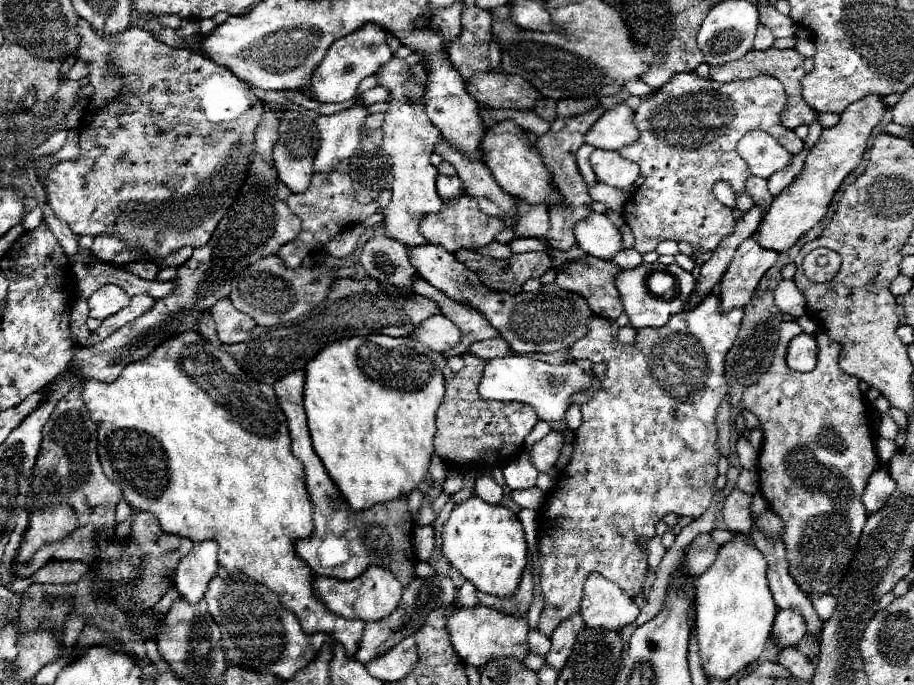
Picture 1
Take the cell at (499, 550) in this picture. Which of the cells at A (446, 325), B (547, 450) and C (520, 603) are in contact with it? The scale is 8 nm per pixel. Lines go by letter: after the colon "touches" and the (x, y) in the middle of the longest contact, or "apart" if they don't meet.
A: apart
B: apart
C: touches (500, 596)

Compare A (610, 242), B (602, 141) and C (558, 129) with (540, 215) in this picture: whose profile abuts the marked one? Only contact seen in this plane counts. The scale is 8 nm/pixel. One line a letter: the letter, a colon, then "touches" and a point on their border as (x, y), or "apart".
A: apart
B: apart
C: touches (549, 222)

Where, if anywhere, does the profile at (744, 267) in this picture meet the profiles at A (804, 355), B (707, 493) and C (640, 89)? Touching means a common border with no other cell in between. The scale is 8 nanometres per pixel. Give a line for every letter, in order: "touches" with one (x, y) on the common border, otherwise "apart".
A: apart
B: touches (729, 311)
C: apart

